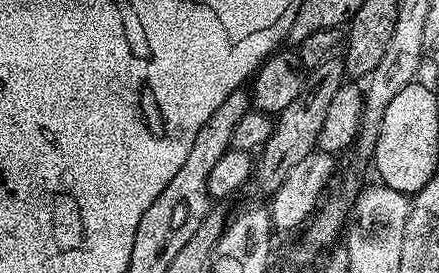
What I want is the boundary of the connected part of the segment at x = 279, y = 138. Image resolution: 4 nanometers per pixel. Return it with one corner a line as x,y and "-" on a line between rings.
338,56
325,59
325,63
313,67
304,76
301,95
297,95
297,99
293,99
293,103
289,103
285,111
277,114
273,135
269,135
269,139
263,144
258,154
253,171
253,185
256,185
257,192
266,193
266,195
275,194
281,187
281,183
284,183
289,171
301,159
317,149
321,126
325,123
325,114
329,111
329,102
344,84
345,70

